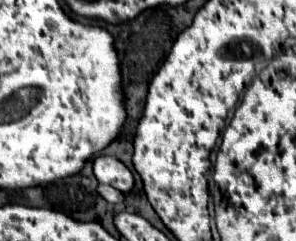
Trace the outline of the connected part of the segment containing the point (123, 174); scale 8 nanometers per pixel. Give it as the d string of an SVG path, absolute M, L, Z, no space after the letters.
M98 155L94 159L94 175L100 183L104 185L112 185L124 193L134 189L134 175L132 171L118 161L116 157L108 157L108 155Z

